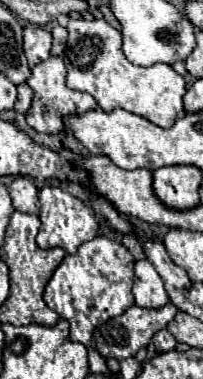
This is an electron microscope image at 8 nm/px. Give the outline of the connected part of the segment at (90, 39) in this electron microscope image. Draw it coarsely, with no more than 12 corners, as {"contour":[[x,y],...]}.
{"contour":[[70,19],[68,87],[158,127],[182,115],[170,65],[136,67],[104,19]]}

